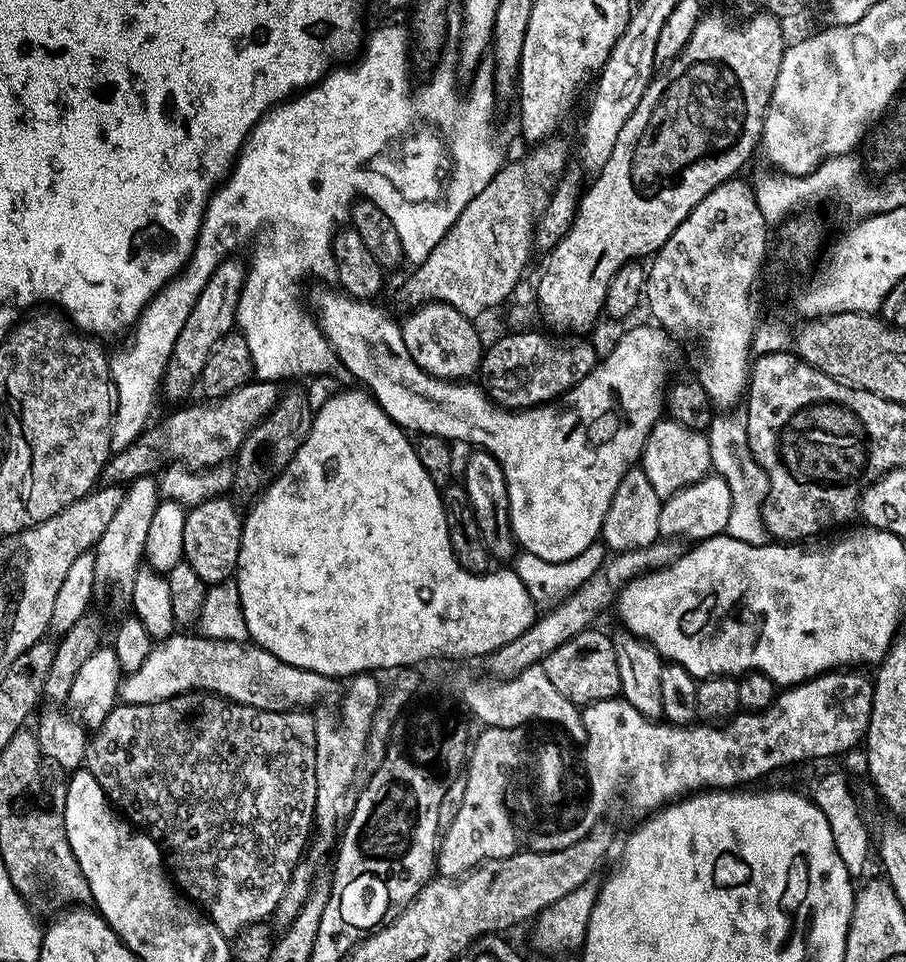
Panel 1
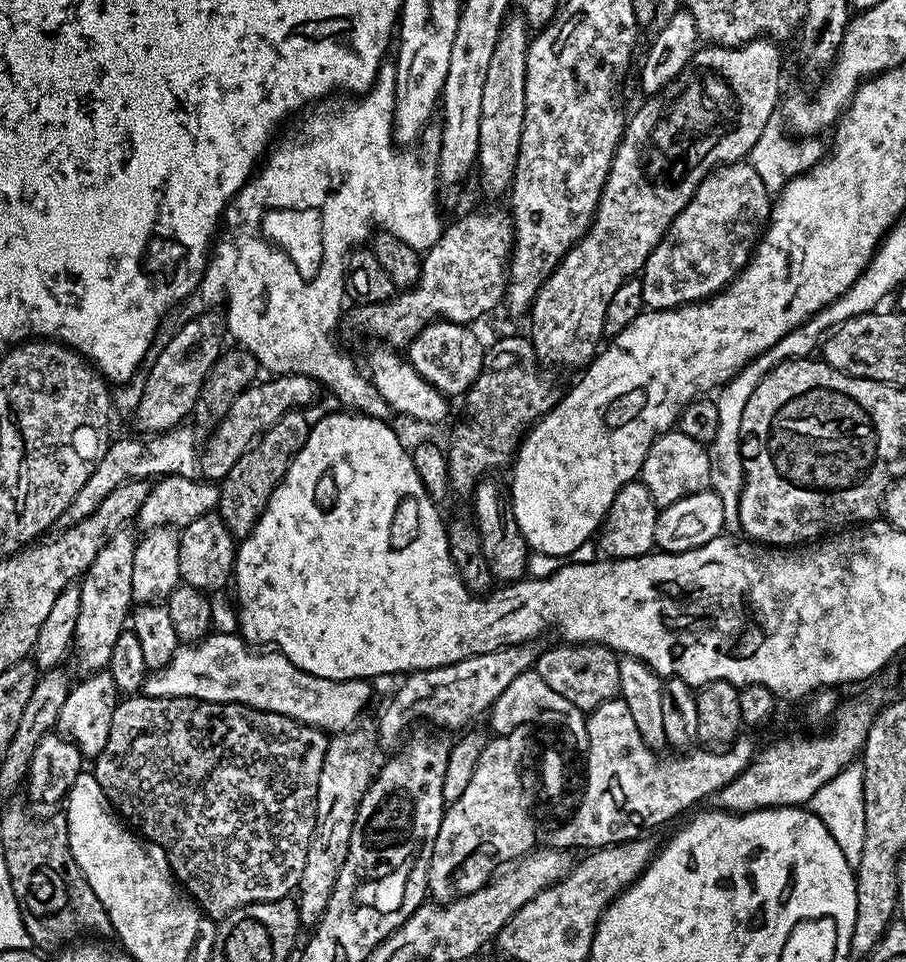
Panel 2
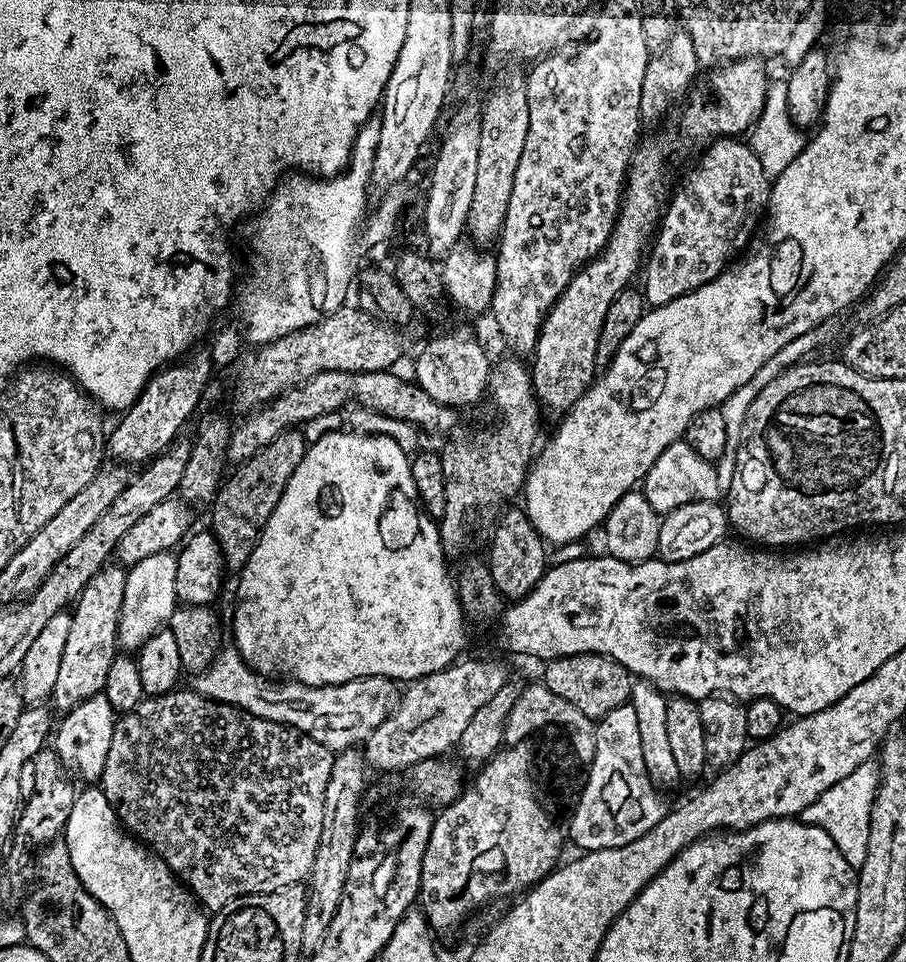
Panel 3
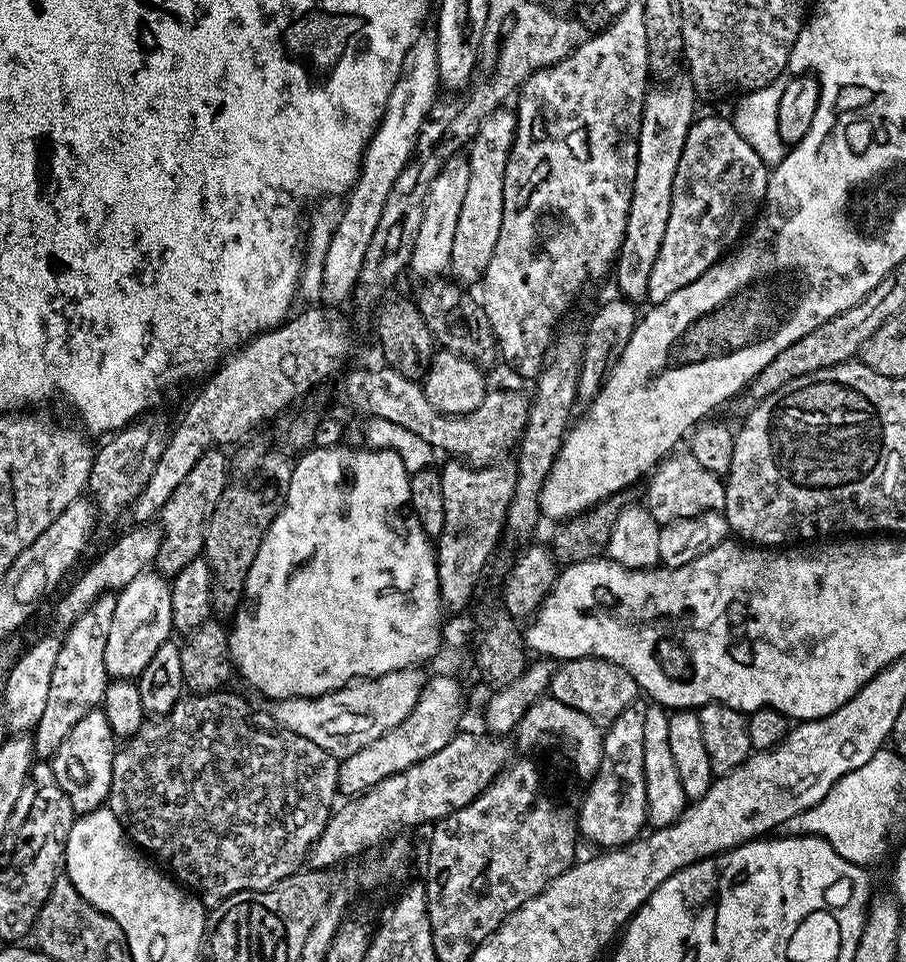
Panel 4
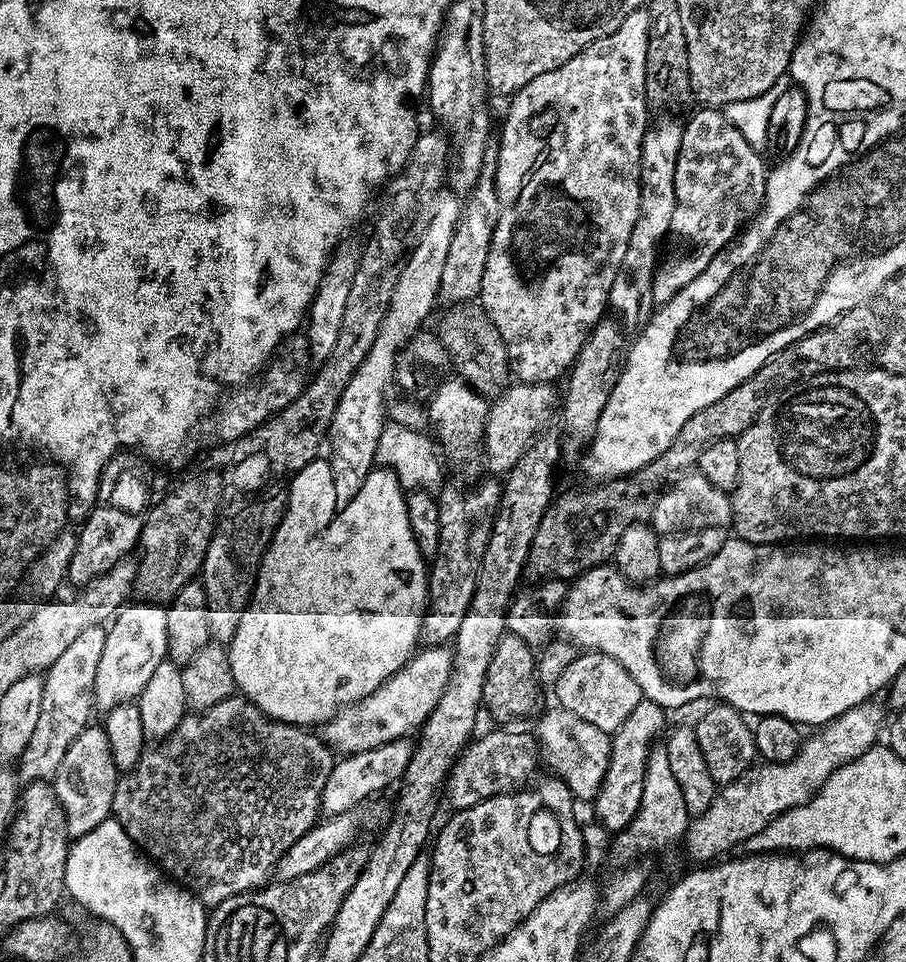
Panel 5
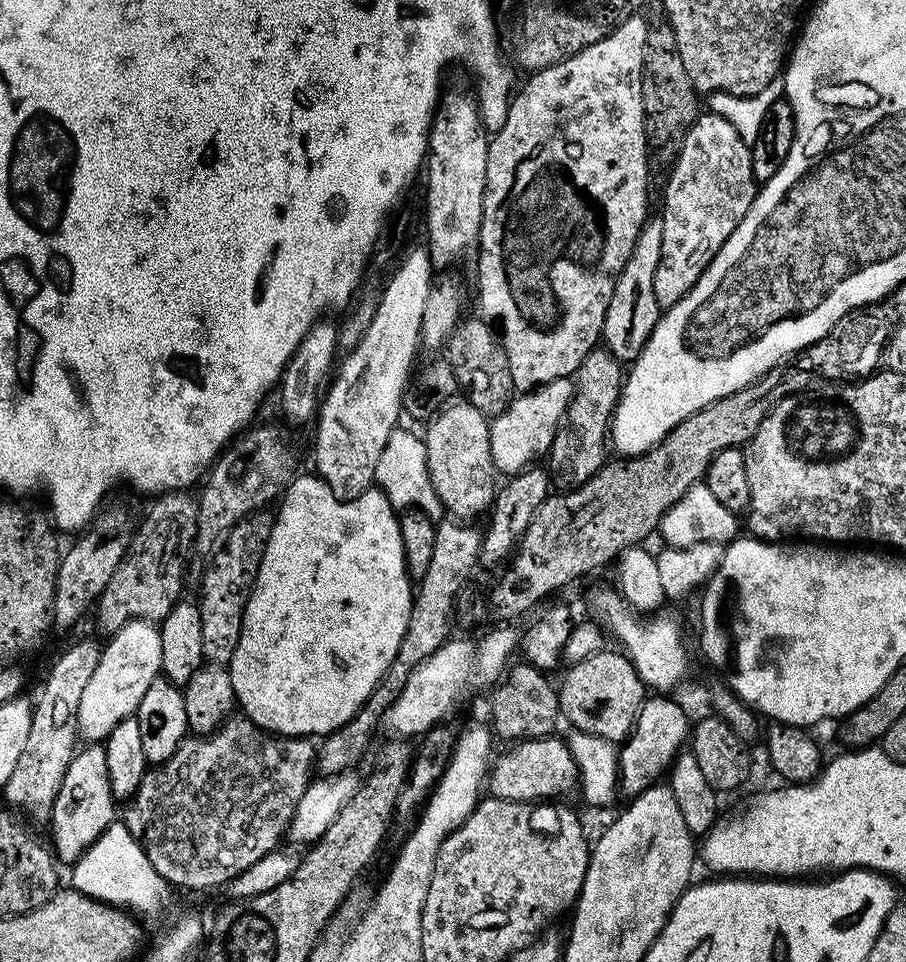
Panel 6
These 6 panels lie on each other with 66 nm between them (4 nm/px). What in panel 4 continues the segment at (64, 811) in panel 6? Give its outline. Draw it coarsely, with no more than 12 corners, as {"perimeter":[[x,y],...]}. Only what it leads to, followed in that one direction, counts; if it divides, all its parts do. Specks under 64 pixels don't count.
{"perimeter":[[103,710],[50,757],[76,814],[105,807],[118,738]]}

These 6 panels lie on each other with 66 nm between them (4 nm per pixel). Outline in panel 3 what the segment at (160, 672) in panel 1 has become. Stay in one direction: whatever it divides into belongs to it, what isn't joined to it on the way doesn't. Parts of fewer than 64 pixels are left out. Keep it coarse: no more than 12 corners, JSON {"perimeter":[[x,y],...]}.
{"perimeter":[[221,647],[195,691],[285,724],[333,754],[398,703],[390,676],[271,684]]}

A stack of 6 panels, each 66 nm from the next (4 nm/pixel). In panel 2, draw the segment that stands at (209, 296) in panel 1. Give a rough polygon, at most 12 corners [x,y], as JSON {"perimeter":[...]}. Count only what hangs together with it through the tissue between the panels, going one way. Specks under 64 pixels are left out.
{"perimeter":[[188,318],[151,361],[141,433],[179,428],[220,357],[226,320]]}

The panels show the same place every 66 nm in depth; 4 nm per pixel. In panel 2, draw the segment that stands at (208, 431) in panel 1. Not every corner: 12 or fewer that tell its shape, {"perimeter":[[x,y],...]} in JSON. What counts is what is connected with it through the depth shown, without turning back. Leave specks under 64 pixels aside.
{"perimeter":[[308,376],[234,398],[200,460],[188,426],[113,439],[59,523],[94,514],[131,480],[219,482],[287,412],[317,402]]}

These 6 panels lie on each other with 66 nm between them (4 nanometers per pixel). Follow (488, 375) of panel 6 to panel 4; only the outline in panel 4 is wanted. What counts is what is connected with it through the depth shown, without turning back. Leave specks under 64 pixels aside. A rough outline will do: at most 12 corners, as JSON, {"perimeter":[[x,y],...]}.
{"perimeter":[[435,277],[415,295],[437,343],[483,368],[499,357],[483,303]]}

